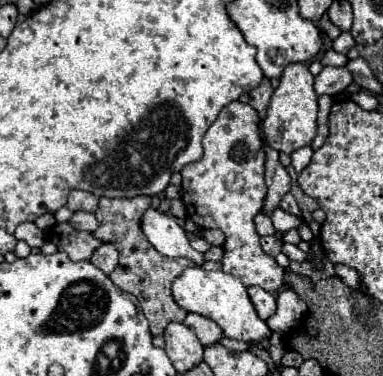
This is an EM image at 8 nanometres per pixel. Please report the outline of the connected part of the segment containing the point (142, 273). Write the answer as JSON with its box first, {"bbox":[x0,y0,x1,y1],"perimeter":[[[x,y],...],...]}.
{"bbox":[93,196,195,336],"perimeter":[[[149,196],[101,198],[99,210],[97,210],[97,220],[101,222],[101,226],[93,232],[93,236],[97,236],[103,242],[111,242],[111,244],[117,246],[119,264],[109,274],[109,278],[119,288],[123,288],[125,292],[131,292],[139,300],[143,314],[149,320],[151,334],[159,336],[159,334],[163,334],[167,322],[173,322],[173,320],[183,322],[185,316],[187,316],[187,312],[181,306],[175,304],[175,300],[171,296],[171,284],[185,268],[193,266],[195,262],[189,260],[189,258],[179,258],[179,260],[163,258],[159,252],[155,252],[155,248],[151,248],[151,244],[143,236],[143,230],[139,228],[139,220],[141,220],[143,212],[149,208],[149,204],[151,204]]]}

